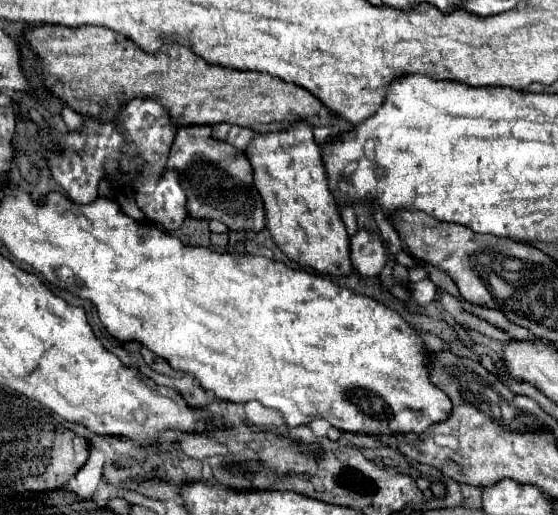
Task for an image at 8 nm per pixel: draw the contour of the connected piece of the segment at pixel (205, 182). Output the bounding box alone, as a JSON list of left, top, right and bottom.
[167,126,265,232]

